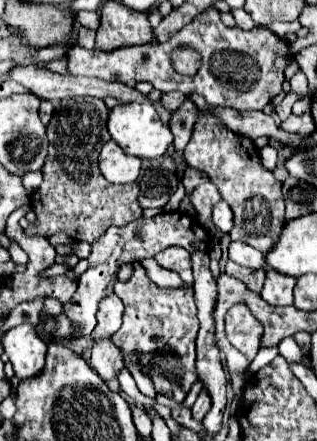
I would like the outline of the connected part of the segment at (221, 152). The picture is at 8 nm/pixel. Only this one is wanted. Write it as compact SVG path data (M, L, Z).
M203 117L195 123L193 137L191 137L191 141L187 143L187 147L183 151L183 159L187 161L189 167L205 171L209 175L211 183L219 189L223 201L227 201L229 207L233 209L235 227L231 229L231 239L233 241L243 241L251 247L257 247L261 253L267 253L275 245L275 239L277 239L279 231L283 229L285 205L283 205L281 183L275 179L275 175L271 171L267 171L261 165L261 157L259 157L259 151L257 151L255 143L251 139L243 139L241 135L235 135L233 131L227 131L227 127L223 127L223 123L219 123L219 119Z

